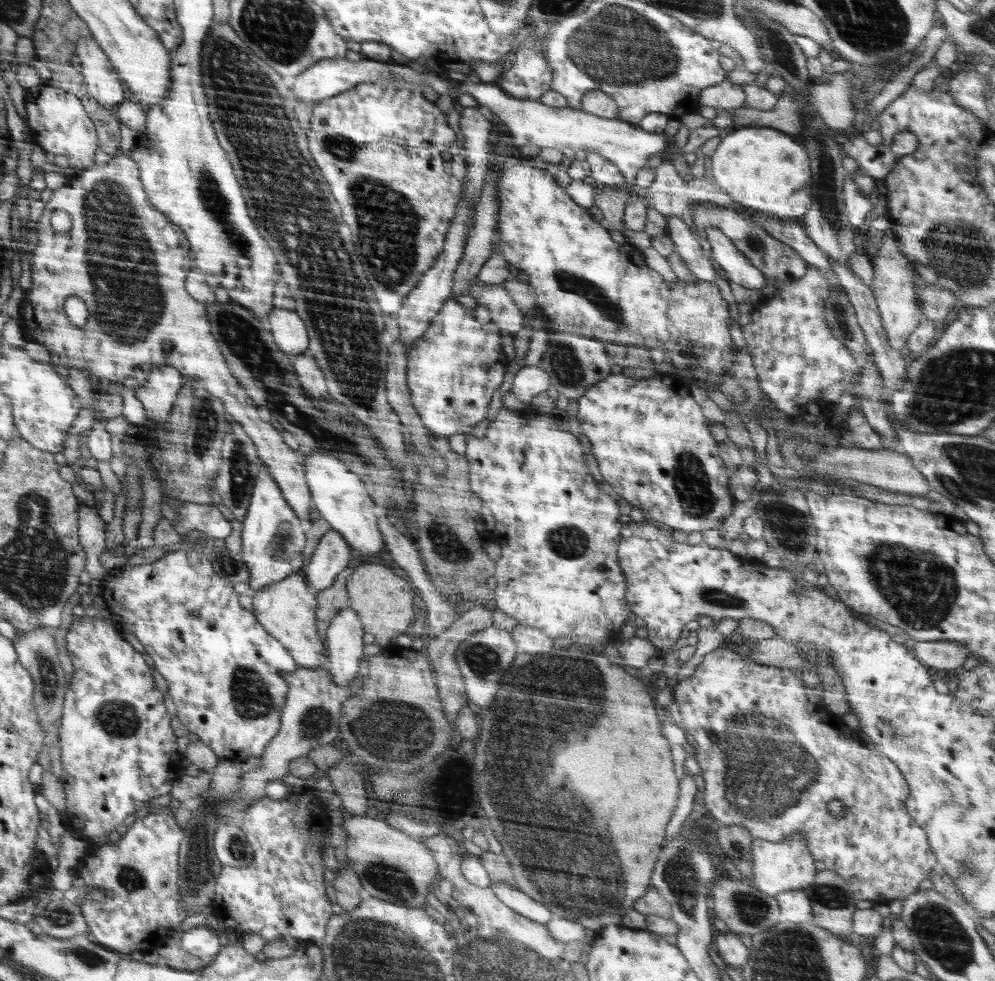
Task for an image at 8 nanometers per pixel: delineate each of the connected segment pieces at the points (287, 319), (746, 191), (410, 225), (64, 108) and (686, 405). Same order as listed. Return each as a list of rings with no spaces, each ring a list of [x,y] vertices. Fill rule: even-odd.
[[[276,307],[267,320],[277,345],[289,356],[292,354],[292,357],[295,357],[307,352],[309,334],[306,325],[296,312]]]
[[[742,127],[721,138],[715,151],[714,155],[710,157],[712,174],[709,178],[714,180],[726,194],[729,194],[740,205],[791,221],[800,220],[811,207],[811,164],[808,152],[790,135],[774,128]]]
[[[393,78],[393,80],[379,80],[378,82],[361,82],[354,89],[345,90],[336,97],[316,103],[313,106],[309,129],[305,131],[305,134],[309,139],[309,151],[313,155],[313,160],[329,184],[332,196],[342,208],[342,218],[350,227],[355,251],[364,266],[366,278],[369,279],[370,284],[374,284],[373,290],[378,299],[378,306],[382,307],[383,313],[395,317],[400,312],[405,298],[416,288],[421,276],[436,264],[438,256],[444,252],[445,238],[448,236],[457,206],[462,198],[467,198],[466,185],[462,186],[461,179],[454,178],[451,174],[450,150],[454,150],[454,144],[458,142],[458,130],[450,126],[450,118],[447,117],[446,110],[442,110],[442,106],[438,106],[437,101],[431,102],[430,98],[426,98],[426,90],[422,90],[421,84],[412,84],[401,78]],[[410,166],[414,167],[418,174],[416,178],[420,180],[410,180]]]
[[[53,83],[29,88],[25,94],[25,107],[33,142],[45,152],[66,156],[70,167],[92,168],[94,154],[98,150],[99,138],[96,138],[96,127],[92,119],[86,116],[81,99],[68,87],[54,88]]]
[[[610,374],[606,379],[596,383],[588,389],[588,392],[578,399],[578,418],[579,429],[582,436],[585,436],[592,445],[592,452],[596,458],[602,478],[612,486],[612,492],[620,498],[628,500],[632,506],[640,508],[646,514],[646,517],[653,518],[672,527],[678,536],[686,535],[691,532],[701,532],[703,530],[712,530],[718,528],[725,518],[733,513],[736,502],[733,500],[730,491],[728,491],[729,477],[724,463],[718,455],[718,443],[712,437],[707,419],[703,416],[700,405],[685,391],[684,385],[676,380],[668,380],[665,377],[657,375],[652,379],[635,380],[626,378],[623,374]]]

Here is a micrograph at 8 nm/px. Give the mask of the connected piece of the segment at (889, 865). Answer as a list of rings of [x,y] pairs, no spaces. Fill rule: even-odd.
[[[730,643],[722,644],[716,650],[708,652],[702,658],[702,662],[692,670],[692,676],[685,681],[676,684],[673,692],[676,704],[680,708],[680,720],[689,739],[689,752],[698,761],[705,786],[703,791],[703,803],[709,813],[722,825],[739,824],[747,828],[748,833],[754,838],[766,839],[768,842],[784,842],[784,839],[792,834],[802,834],[808,852],[816,860],[824,864],[824,869],[838,874],[850,885],[850,892],[854,902],[861,900],[871,901],[875,905],[889,904],[894,900],[904,900],[910,894],[919,890],[922,881],[930,879],[930,871],[936,868],[934,856],[926,831],[908,814],[905,802],[909,795],[907,785],[901,770],[888,758],[883,758],[877,750],[866,747],[859,730],[848,727],[839,716],[833,716],[807,699],[808,688],[797,677],[795,670],[758,664],[751,658],[743,657],[742,648],[737,648]],[[838,800],[846,806],[844,817],[832,817],[828,812],[828,802]]]

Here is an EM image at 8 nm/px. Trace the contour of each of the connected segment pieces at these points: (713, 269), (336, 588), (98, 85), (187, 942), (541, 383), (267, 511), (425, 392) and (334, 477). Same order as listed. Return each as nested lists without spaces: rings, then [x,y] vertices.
[[[665,215],[665,219],[675,250],[682,256],[691,274],[700,281],[713,282],[718,274],[717,266],[704,255],[697,238],[688,229],[689,226],[674,215]]]
[[[352,563],[346,567],[336,578],[334,582],[324,590],[318,591],[320,604],[317,610],[317,632],[321,636],[322,642],[326,639],[329,625],[332,620],[341,612],[342,609],[350,606],[348,593],[348,580],[353,574],[355,565]]]
[[[80,37],[76,41],[75,55],[80,58],[80,72],[88,94],[100,107],[115,110],[119,103],[126,100],[120,75],[92,37]]]
[[[194,927],[183,932],[178,944],[182,950],[200,959],[211,960],[217,956],[218,951],[221,949],[218,935],[217,931],[213,931],[208,927]]]
[[[525,366],[516,374],[510,392],[522,403],[530,404],[536,395],[548,389],[548,374],[537,366]]]
[[[261,462],[255,485],[252,488],[248,512],[241,522],[243,524],[241,528],[242,548],[239,555],[242,564],[247,566],[249,572],[247,583],[251,588],[250,593],[285,580],[292,572],[300,568],[306,536],[302,532],[300,520],[294,511],[282,496],[281,487],[273,479],[273,475],[267,471],[267,466]]]
[[[448,298],[440,312],[430,321],[427,331],[414,344],[405,346],[408,363],[406,383],[412,395],[412,406],[432,436],[449,438],[456,434],[470,435],[474,427],[487,417],[488,405],[494,391],[502,385],[505,366],[510,362],[500,345],[501,331],[494,322],[481,324],[474,317],[473,311],[466,309],[454,298]]]
[[[317,450],[308,451],[303,467],[305,468],[305,481],[311,493],[315,516],[322,517],[326,522],[329,522],[332,529],[345,538],[357,558],[374,561],[375,556],[382,554],[382,549],[386,546],[386,542],[382,530],[379,529],[378,513],[380,511],[378,510],[378,505],[370,498],[363,480],[357,474],[351,472],[339,458],[334,458],[325,452],[318,452]]]

